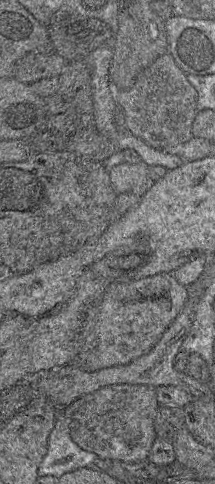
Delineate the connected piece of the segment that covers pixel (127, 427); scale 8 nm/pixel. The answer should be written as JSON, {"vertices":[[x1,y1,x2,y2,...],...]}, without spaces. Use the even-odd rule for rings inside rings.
{"vertices":[[117,384,102,387,78,398,63,408,62,413,67,419,71,439,81,449,95,453,100,459,134,463,148,459,153,441,157,437,154,431,154,418,158,407,159,403,154,387]]}

